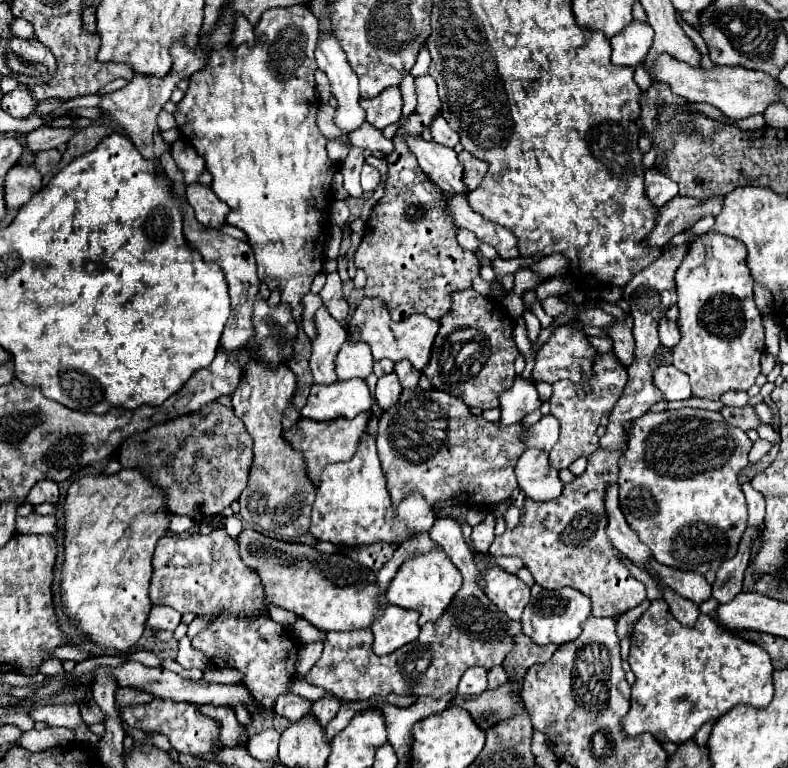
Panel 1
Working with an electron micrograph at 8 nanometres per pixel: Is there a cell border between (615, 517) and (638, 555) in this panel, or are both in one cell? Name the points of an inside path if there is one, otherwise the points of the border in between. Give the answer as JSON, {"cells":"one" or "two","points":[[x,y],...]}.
{"cells":"one","points":[[628,537]]}

